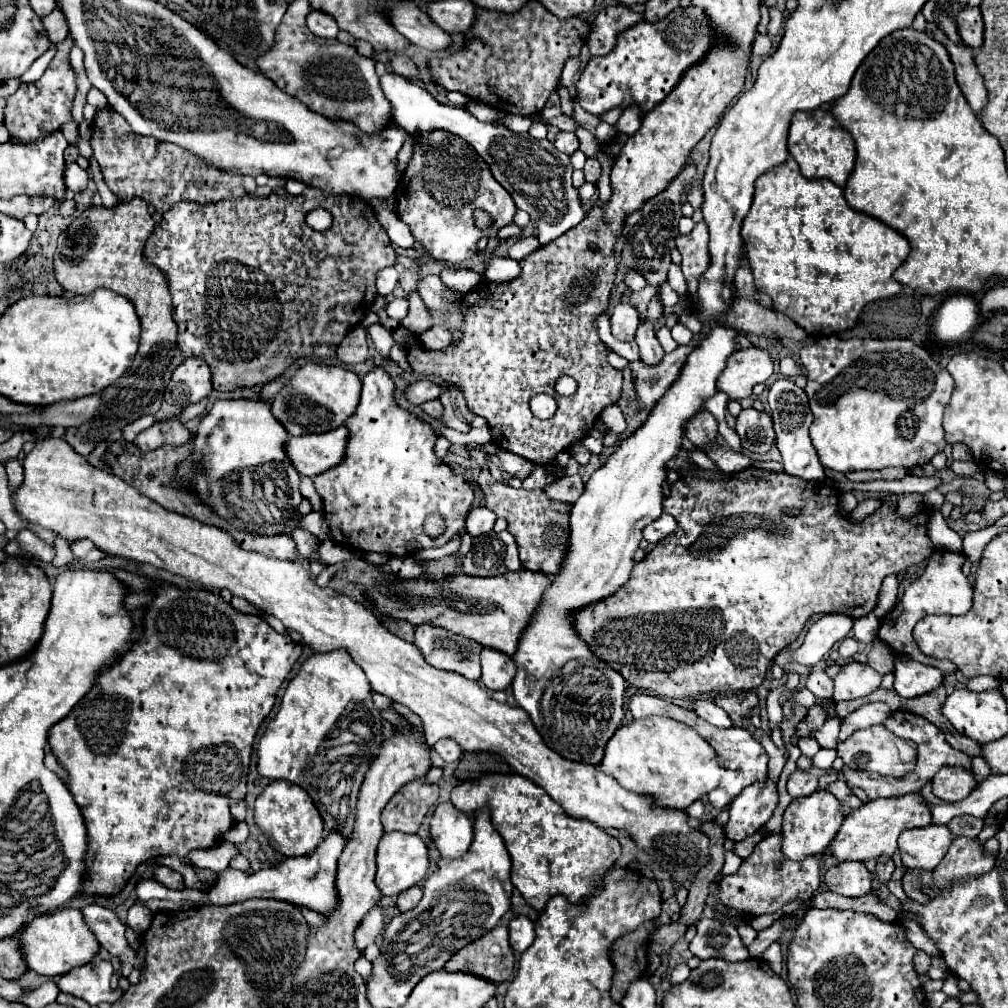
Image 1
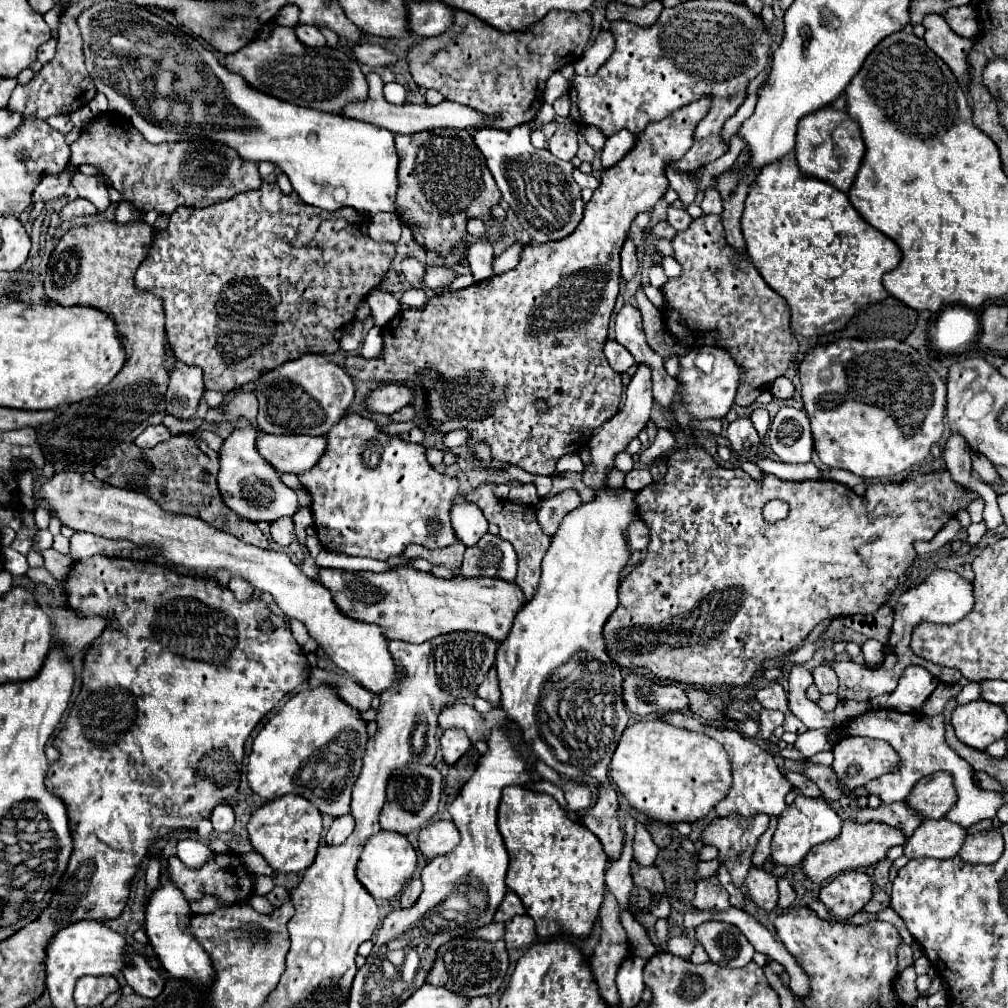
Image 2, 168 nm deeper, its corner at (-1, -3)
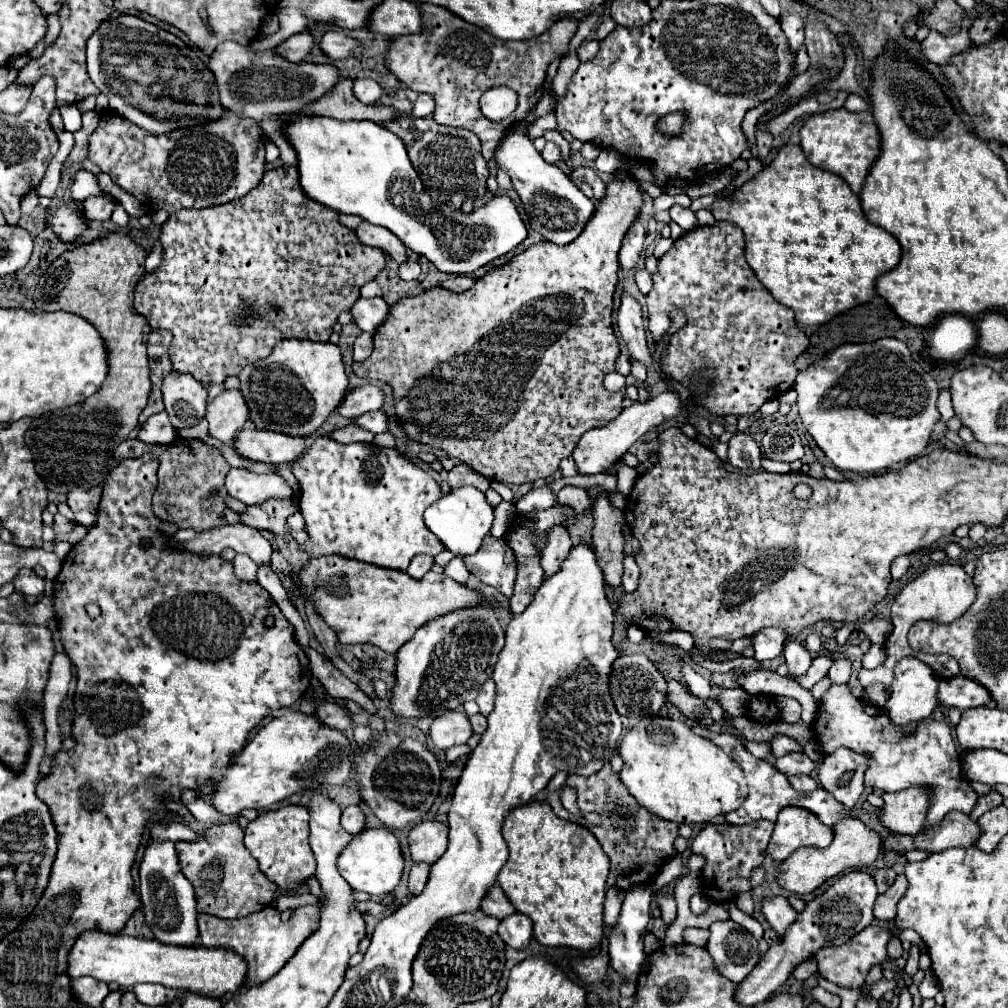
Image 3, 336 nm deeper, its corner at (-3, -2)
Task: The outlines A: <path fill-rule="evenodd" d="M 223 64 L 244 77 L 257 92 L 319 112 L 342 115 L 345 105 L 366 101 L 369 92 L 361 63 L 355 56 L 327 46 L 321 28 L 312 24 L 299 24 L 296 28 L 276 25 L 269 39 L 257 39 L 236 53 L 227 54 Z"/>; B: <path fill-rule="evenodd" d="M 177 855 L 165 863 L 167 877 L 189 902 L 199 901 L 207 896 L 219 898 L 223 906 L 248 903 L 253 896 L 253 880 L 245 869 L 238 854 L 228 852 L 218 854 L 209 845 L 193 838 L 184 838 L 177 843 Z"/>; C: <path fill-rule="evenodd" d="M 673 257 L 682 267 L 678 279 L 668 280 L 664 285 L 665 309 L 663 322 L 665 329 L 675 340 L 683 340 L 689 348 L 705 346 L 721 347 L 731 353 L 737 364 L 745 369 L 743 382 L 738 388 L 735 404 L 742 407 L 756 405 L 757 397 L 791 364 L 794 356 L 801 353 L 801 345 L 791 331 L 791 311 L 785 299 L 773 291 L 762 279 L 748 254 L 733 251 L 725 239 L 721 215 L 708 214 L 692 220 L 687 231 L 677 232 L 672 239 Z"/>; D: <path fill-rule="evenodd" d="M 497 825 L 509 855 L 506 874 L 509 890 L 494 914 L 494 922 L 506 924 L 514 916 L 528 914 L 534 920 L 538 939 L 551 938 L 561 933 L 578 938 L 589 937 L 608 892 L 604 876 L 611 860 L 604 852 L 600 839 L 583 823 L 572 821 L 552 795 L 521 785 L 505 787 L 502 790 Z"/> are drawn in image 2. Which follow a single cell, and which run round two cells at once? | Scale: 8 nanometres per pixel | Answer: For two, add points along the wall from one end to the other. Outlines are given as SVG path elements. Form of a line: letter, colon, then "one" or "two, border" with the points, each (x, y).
A: two, border (295, 28), (294, 32), (297, 37), (308, 47), (326, 46)
B: two, border (218, 854), (198, 868), (190, 868), (177, 855)
C: one
D: two, border (509, 890), (513, 890), (519, 896), (526, 913)

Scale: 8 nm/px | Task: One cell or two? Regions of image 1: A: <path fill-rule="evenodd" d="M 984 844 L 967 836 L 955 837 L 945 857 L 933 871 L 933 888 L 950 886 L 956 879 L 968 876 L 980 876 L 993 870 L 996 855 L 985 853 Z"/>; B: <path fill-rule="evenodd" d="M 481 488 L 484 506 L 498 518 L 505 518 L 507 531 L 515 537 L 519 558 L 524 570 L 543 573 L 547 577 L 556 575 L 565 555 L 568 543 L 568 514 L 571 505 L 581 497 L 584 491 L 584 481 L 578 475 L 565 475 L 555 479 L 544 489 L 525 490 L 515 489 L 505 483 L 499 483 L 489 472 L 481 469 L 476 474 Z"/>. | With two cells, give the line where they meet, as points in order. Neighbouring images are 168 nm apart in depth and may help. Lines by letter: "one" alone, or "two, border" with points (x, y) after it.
A: one
B: two, border (544, 489), (543, 492), (549, 500), (560, 501), (563, 504), (570, 505)

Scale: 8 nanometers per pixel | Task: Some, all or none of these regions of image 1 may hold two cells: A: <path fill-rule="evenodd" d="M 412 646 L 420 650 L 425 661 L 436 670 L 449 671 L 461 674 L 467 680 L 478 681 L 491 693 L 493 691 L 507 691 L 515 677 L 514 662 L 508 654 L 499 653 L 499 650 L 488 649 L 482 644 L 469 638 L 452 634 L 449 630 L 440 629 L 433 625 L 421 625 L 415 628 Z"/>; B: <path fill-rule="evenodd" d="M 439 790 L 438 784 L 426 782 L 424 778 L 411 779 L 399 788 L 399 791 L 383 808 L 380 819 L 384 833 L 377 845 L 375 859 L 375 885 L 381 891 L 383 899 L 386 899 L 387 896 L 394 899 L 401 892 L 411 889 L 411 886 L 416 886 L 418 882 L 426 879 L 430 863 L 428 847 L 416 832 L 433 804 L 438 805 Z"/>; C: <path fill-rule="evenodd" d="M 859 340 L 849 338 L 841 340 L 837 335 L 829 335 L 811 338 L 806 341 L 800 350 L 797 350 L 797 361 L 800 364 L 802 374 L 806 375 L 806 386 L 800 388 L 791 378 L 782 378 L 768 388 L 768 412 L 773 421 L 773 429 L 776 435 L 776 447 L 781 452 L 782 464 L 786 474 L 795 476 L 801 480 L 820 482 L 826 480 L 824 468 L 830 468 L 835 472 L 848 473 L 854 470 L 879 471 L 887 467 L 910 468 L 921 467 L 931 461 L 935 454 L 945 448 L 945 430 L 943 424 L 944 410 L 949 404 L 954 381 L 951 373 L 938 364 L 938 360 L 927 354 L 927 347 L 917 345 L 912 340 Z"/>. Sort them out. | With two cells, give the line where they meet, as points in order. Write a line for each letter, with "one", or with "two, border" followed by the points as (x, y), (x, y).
A: two, border (484, 647), (480, 653), (480, 679)
B: two, border (384, 832), (400, 832), (415, 833)
C: two, border (804, 388), (812, 416), (809, 437), (818, 460), (824, 467)

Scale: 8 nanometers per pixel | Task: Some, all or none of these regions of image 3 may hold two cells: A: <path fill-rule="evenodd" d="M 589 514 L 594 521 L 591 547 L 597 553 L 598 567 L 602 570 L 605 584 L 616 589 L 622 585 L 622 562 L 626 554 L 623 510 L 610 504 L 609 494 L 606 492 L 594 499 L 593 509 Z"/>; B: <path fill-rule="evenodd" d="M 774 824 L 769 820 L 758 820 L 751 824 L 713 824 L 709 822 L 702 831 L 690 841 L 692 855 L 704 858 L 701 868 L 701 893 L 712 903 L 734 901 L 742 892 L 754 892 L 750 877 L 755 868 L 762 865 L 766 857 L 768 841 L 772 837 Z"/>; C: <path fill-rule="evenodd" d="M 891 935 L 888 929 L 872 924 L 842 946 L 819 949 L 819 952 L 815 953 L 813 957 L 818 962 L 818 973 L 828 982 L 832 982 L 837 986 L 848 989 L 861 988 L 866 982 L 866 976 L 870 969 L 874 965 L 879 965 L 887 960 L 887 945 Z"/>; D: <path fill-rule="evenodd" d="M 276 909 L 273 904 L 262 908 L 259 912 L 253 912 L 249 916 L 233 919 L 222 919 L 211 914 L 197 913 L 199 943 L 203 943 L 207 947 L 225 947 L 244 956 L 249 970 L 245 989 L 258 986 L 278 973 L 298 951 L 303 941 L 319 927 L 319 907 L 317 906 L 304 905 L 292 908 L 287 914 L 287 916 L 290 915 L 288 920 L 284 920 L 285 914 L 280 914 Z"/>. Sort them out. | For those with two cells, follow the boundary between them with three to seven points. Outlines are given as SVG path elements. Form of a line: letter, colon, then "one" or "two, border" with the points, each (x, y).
A: one
B: one
C: one
D: one

